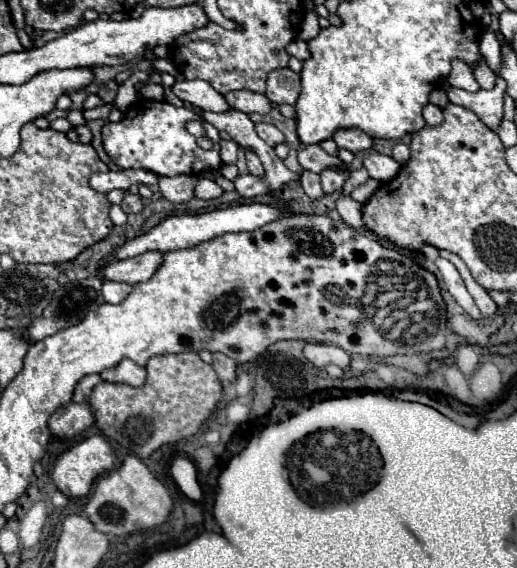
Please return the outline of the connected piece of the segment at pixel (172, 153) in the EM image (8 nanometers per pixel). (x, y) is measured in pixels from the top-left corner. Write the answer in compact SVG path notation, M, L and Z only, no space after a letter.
M140 100L128 108L124 118L120 122L106 122L102 126L102 144L110 160L120 166L122 170L128 168L142 168L148 172L154 172L156 176L178 176L178 174L202 174L206 168L218 168L220 156L218 156L218 142L220 134L214 126L204 122L206 136L212 140L212 150L202 150L196 142L196 136L192 136L186 130L186 124L190 120L198 120L198 116L188 108L176 108L164 100Z

